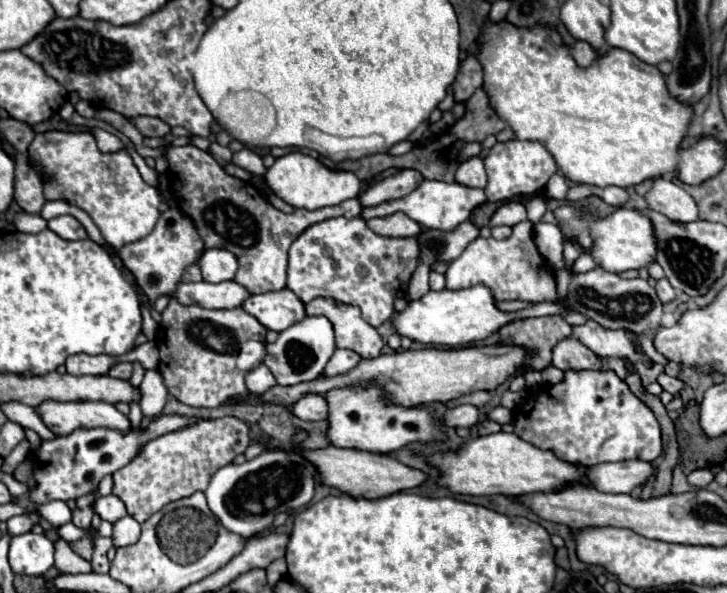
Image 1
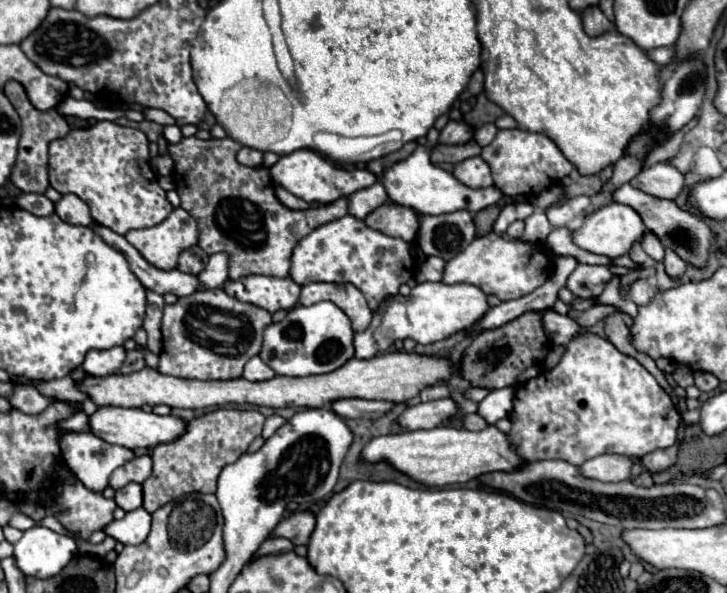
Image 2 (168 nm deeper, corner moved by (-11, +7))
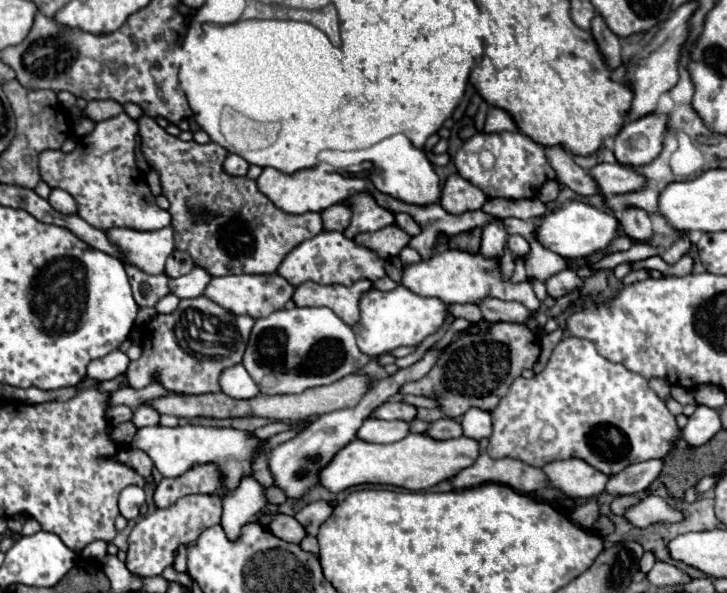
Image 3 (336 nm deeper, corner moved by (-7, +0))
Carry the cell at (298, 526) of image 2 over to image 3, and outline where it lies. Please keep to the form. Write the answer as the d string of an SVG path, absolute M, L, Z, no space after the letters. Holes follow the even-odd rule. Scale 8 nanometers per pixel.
M311 502L295 514L295 520L307 530L307 536L317 536L319 526L329 518L331 510L327 502Z

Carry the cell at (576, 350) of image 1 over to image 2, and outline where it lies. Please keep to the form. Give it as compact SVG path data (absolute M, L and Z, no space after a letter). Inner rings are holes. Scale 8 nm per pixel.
M543 309L539 313L543 315L541 325L551 345L567 345L567 341L571 341L571 337L581 331L581 327L567 315L559 315L553 309Z

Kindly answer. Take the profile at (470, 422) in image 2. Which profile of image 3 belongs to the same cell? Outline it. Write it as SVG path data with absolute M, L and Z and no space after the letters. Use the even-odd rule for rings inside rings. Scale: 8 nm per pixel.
M443 418L437 422L431 422L431 428L425 432L427 436L435 438L435 440L447 440L447 438L459 438L463 436L463 428L457 420L451 418Z

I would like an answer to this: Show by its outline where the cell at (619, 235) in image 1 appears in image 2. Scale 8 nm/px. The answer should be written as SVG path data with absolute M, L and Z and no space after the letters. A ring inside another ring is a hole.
M611 203L611 205L605 205L601 209L597 209L595 213L585 213L583 219L581 219L581 225L579 229L575 229L571 233L573 237L573 243L585 251L591 251L591 253L597 253L597 255L607 255L611 259L615 257L621 257L621 255L627 255L631 245L635 241L641 239L643 235L643 223L641 223L641 217L635 213L635 209L627 207L627 205L619 205L619 203Z

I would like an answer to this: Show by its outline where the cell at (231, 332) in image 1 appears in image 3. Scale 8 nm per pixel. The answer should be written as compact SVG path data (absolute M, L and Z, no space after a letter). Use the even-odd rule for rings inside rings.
M207 296L181 300L175 312L157 314L147 324L143 354L127 368L129 386L141 390L149 384L161 384L177 394L219 392L219 376L243 360L253 324L251 316L235 316Z

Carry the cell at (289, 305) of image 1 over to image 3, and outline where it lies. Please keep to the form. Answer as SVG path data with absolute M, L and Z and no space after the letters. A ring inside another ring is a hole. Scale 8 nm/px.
M279 274L221 276L221 278L211 278L209 286L205 288L205 296L211 298L213 302L217 302L219 306L223 306L235 314L249 314L251 318L263 318L263 316L269 316L271 312L283 308L291 300L293 292L295 292L295 288Z

